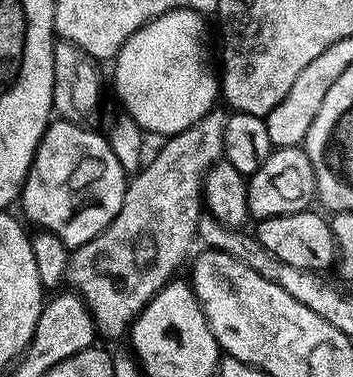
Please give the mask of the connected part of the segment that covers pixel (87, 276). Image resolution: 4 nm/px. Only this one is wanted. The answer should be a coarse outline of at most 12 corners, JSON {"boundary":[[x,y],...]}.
{"boundary":[[224,108],[170,136],[65,281],[124,338],[197,241]]}

